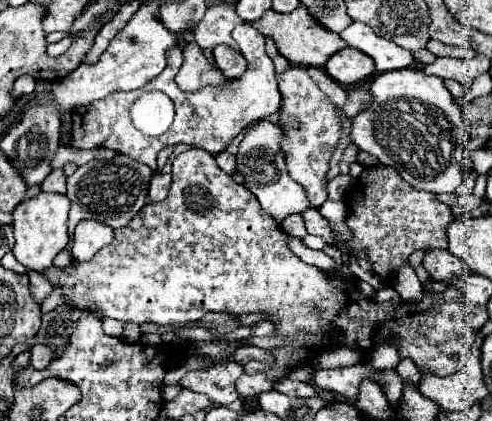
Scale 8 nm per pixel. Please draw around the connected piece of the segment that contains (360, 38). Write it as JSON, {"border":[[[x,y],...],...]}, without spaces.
{"border":[[[354,21],[350,27],[346,27],[340,33],[340,39],[348,47],[354,47],[354,49],[370,55],[376,63],[376,73],[406,69],[412,65],[412,53],[410,51],[396,47],[396,43],[392,43],[392,41],[382,39],[364,23]]]}

